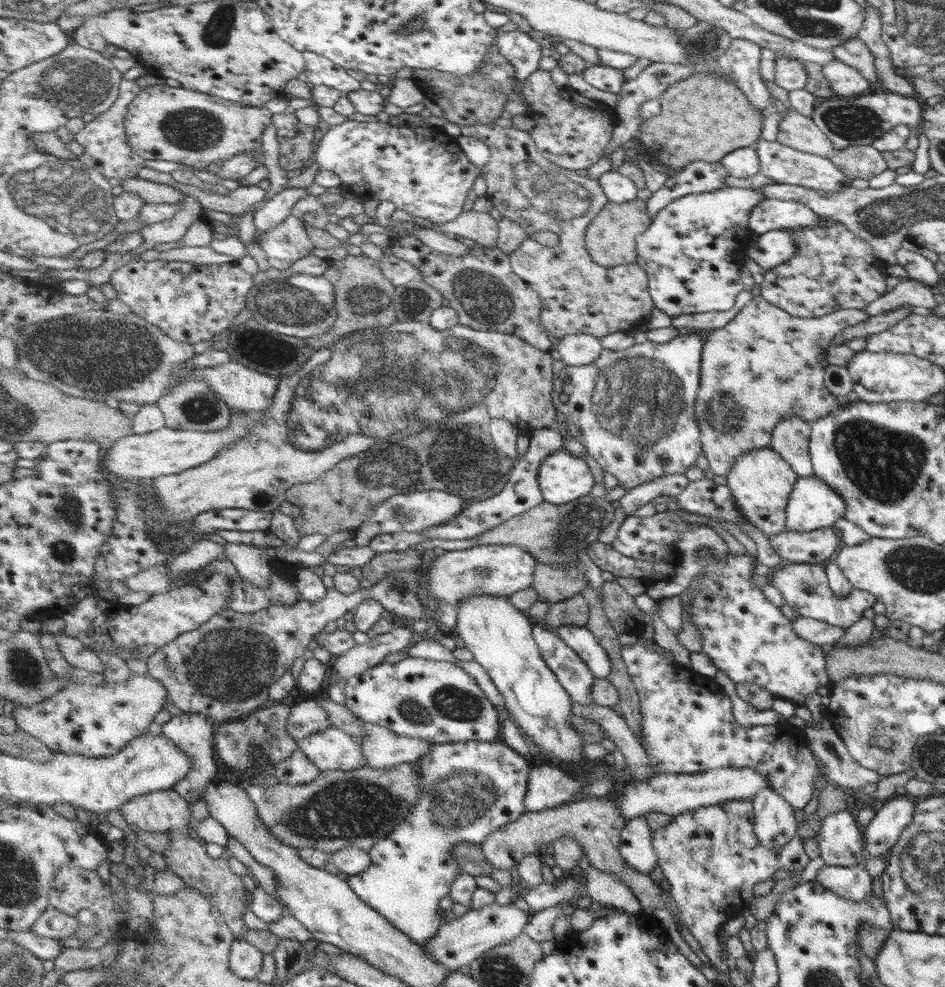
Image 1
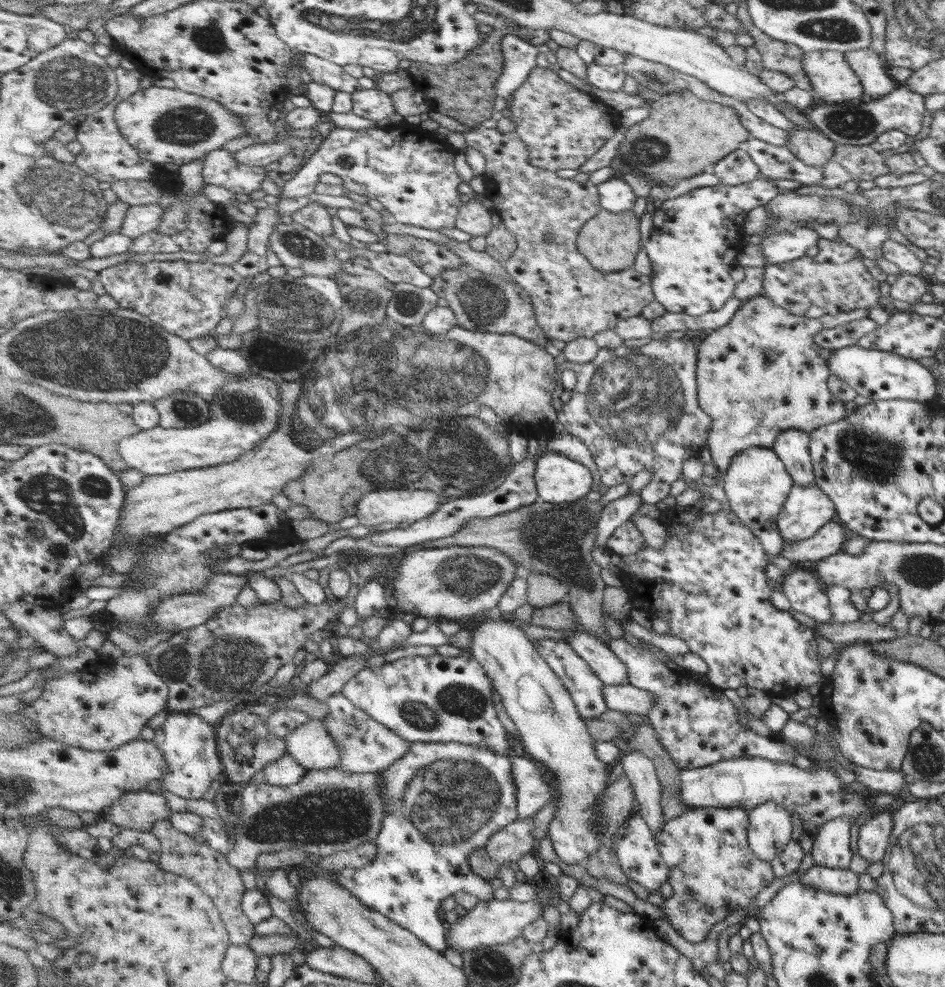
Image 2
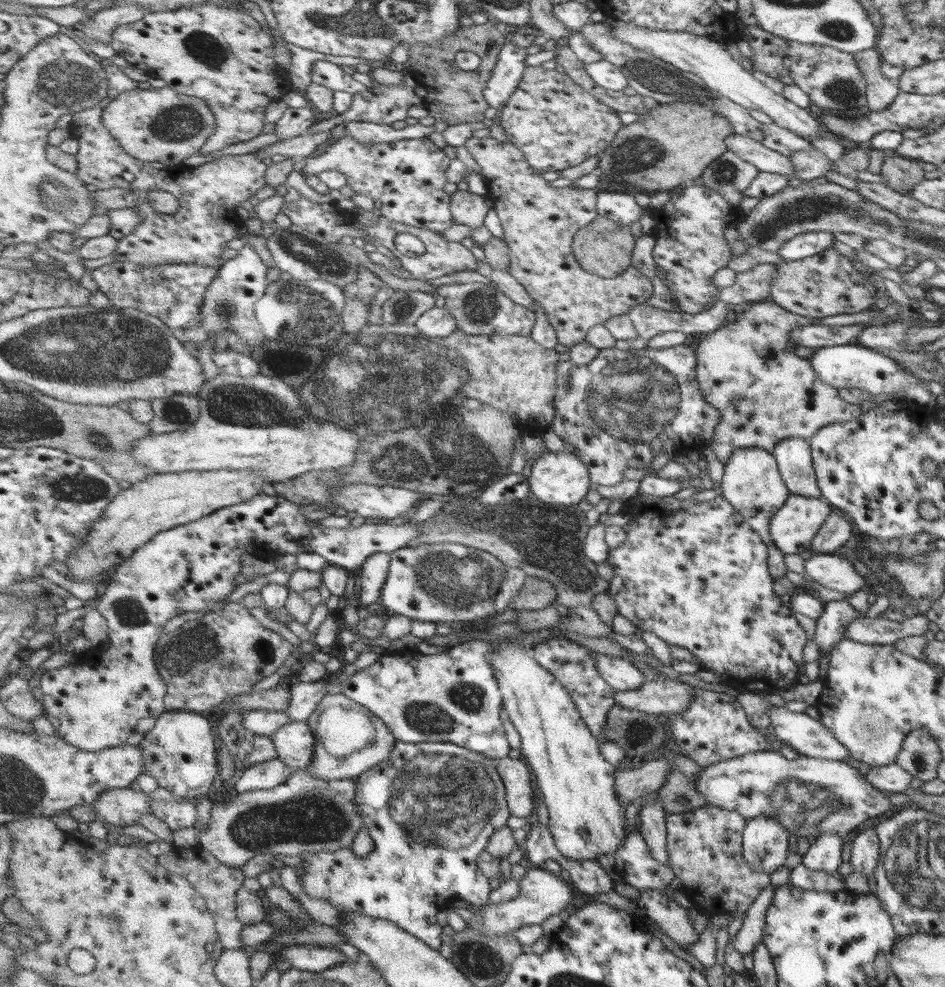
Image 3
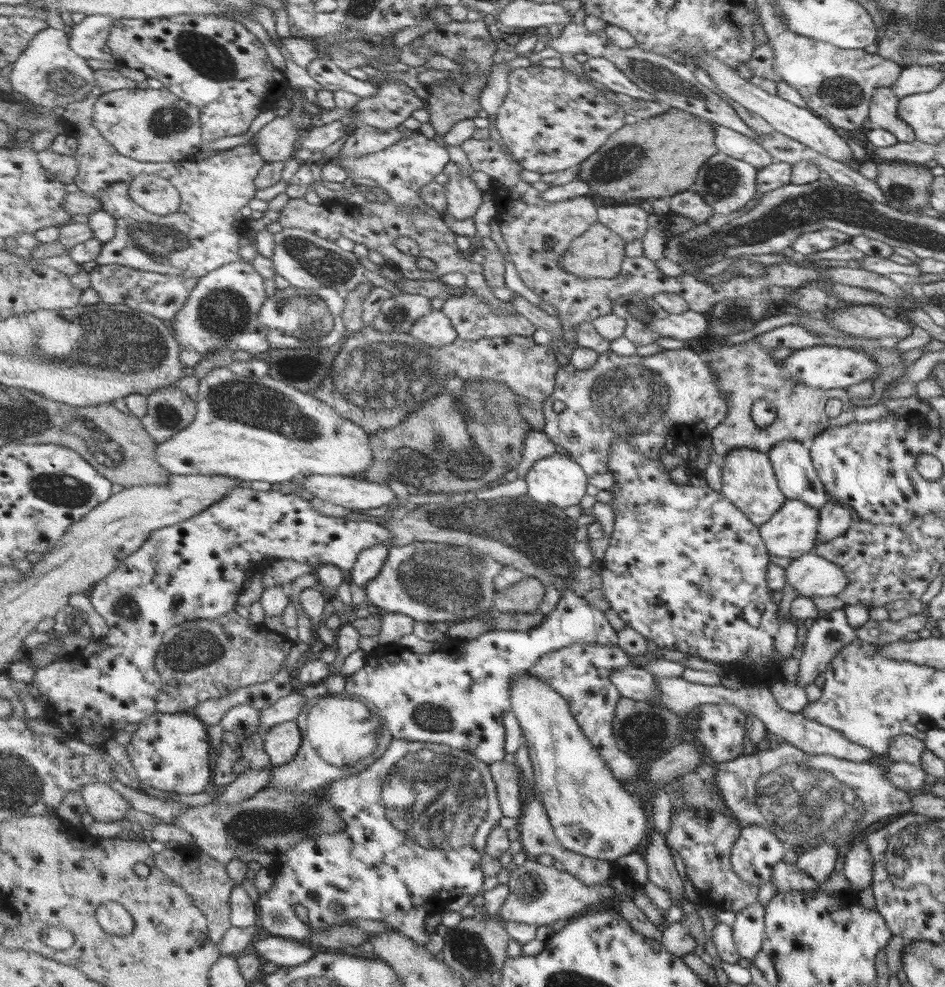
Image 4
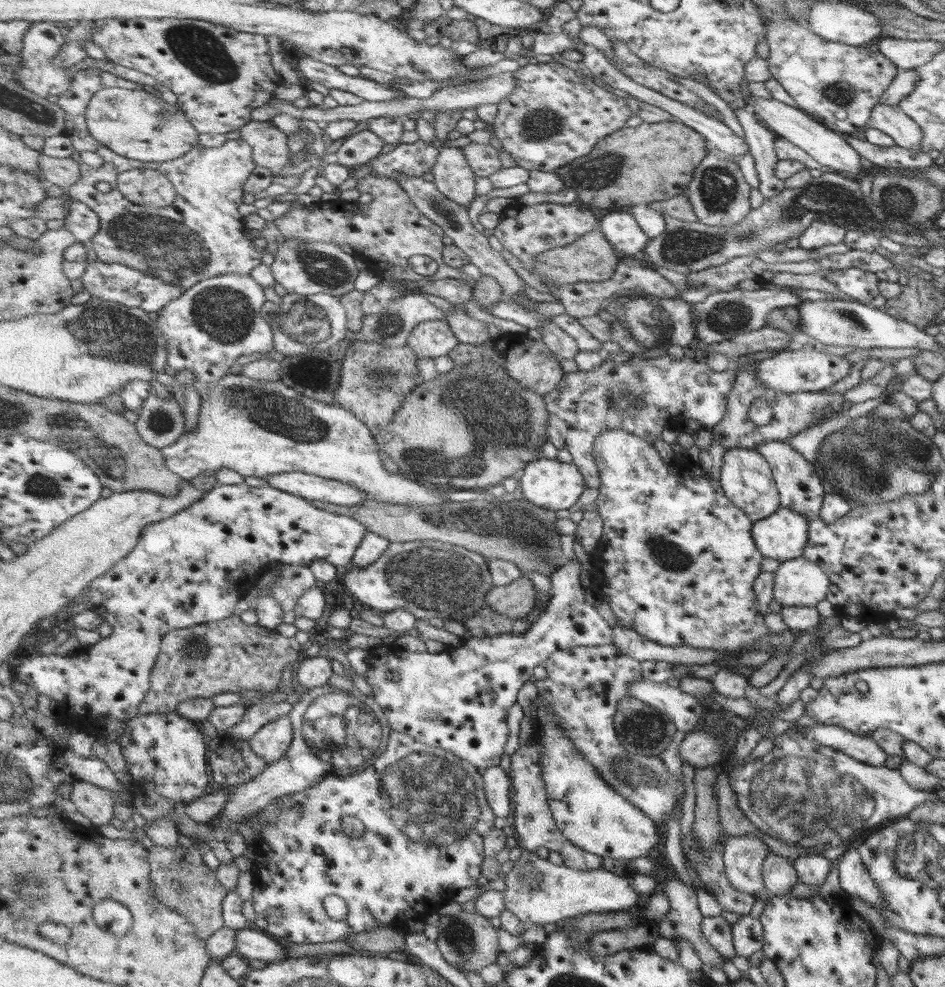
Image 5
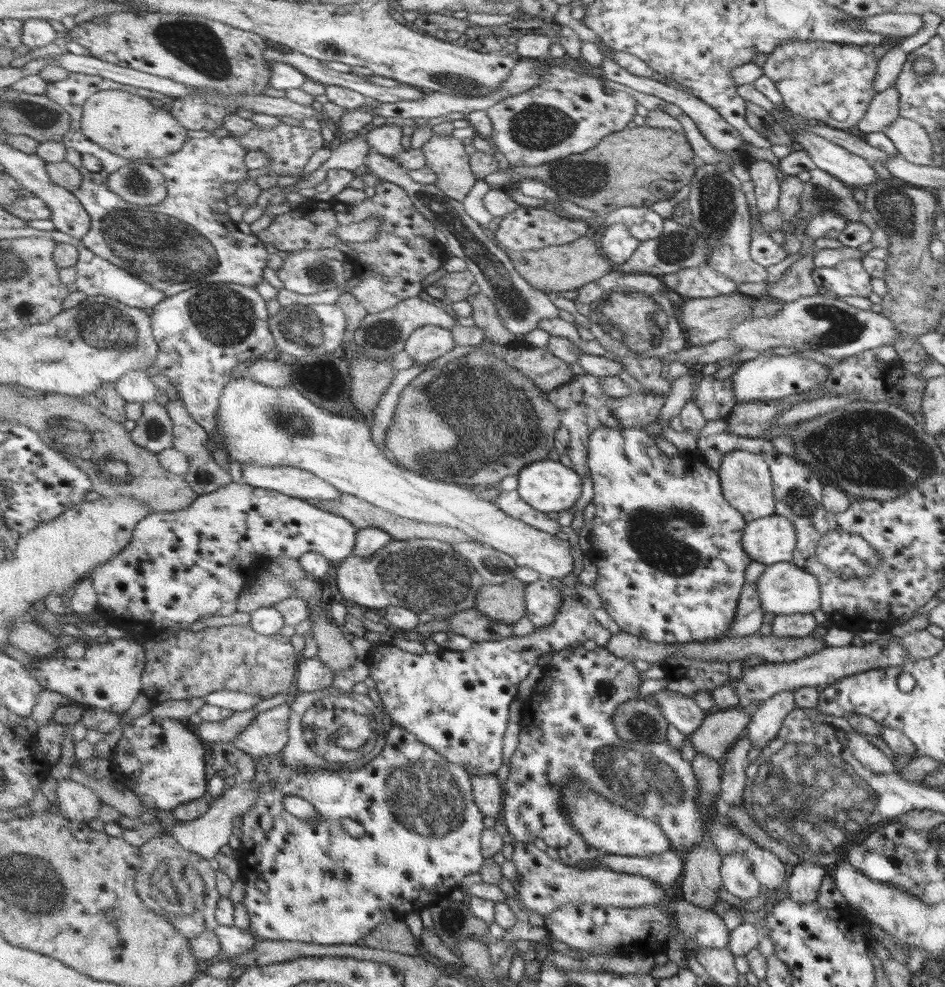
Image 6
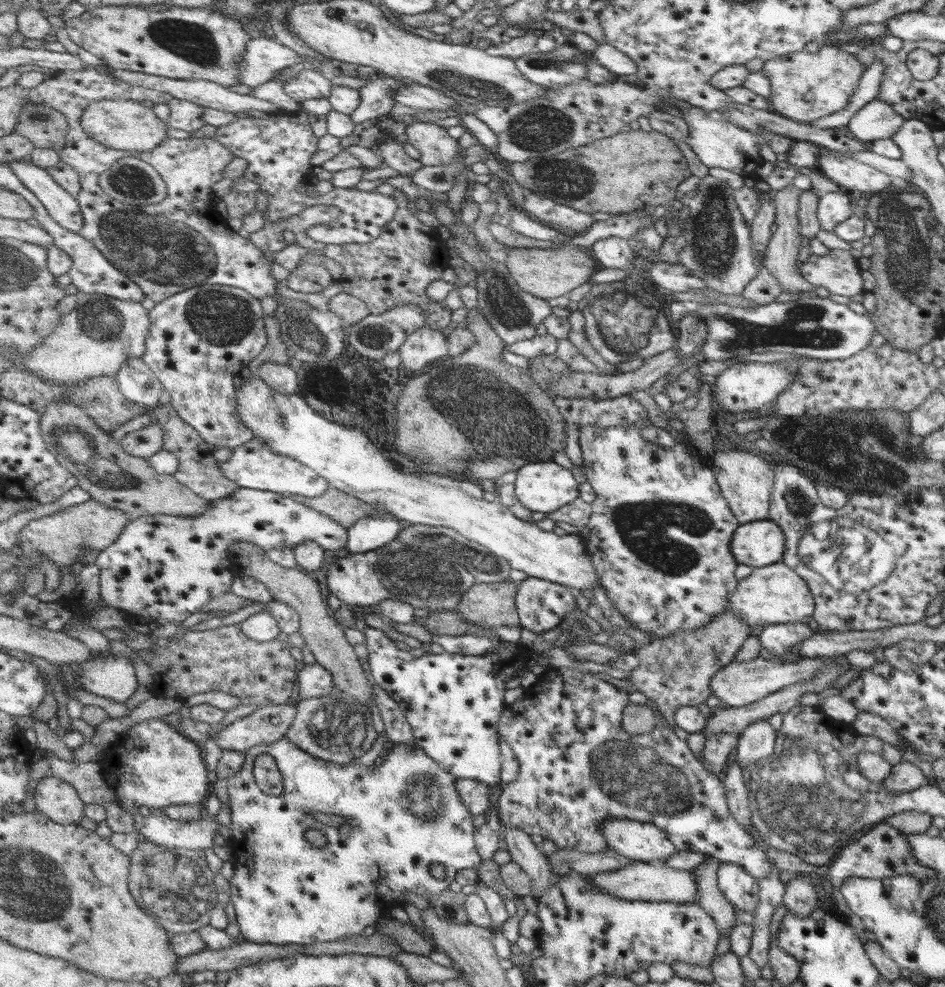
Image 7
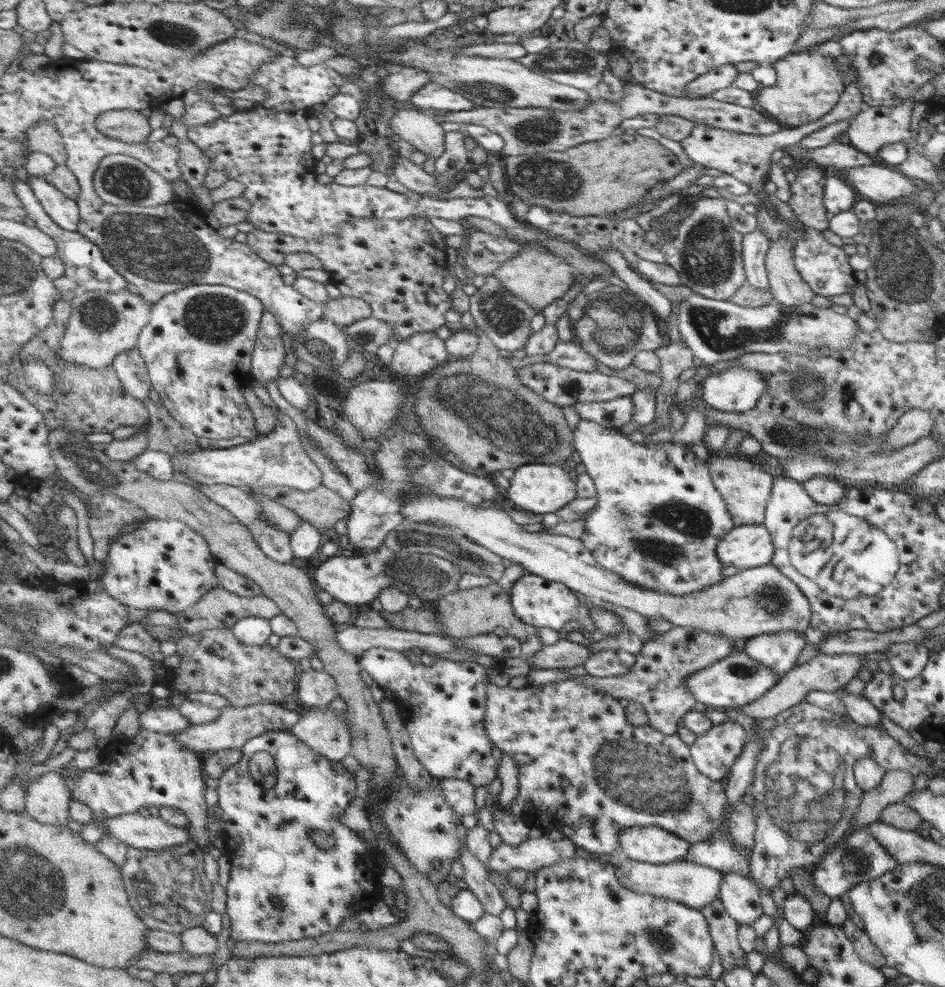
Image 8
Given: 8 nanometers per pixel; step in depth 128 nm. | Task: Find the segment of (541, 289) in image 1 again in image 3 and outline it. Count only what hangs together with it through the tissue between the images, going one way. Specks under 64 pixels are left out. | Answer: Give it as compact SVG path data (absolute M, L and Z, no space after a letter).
M491 136L471 137L464 146L480 166L488 186L487 196L495 201L495 212L500 218L504 240L510 251L510 273L527 289L535 304L545 311L547 320L557 332L558 342L566 346L568 351L585 341L587 333L593 326L605 325L605 322L613 316L628 314L635 304L649 302L655 292L653 281L650 274L643 273L635 265L632 264L621 276L603 278L587 272L574 258L572 247L579 230L587 227L600 216L598 214L599 193L572 186L553 188L540 176L540 172L531 167L523 152L509 140L500 142Z

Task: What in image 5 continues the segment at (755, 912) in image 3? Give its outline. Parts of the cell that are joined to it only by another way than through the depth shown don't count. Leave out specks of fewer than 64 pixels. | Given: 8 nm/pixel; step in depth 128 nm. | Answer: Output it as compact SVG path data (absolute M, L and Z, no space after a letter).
M739 915L732 933L735 955L748 958L753 952L762 950L762 926L750 915Z

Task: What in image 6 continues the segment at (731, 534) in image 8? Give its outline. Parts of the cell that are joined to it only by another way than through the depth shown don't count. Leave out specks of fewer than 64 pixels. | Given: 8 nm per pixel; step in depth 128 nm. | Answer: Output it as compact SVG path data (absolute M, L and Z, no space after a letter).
M775 514L750 520L743 527L742 546L753 562L765 565L790 562L795 530L787 518Z

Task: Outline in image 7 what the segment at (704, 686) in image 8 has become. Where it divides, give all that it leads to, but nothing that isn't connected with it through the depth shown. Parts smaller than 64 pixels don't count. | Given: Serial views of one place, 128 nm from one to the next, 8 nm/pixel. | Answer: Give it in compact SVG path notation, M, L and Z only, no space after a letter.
M757 657L745 662L729 662L724 668L711 676L709 691L711 696L717 698L725 707L742 707L755 703L781 688L810 680L817 668L822 666L821 659L802 658L801 661L790 664L775 660L763 660Z

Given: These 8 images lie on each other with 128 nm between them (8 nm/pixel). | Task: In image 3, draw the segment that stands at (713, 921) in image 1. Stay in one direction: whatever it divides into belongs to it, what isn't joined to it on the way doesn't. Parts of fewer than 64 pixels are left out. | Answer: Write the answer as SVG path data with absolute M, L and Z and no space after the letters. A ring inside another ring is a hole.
M713 805L699 806L689 812L667 813L669 866L683 883L684 893L704 914L721 915L731 911L748 911L754 898L769 885L769 874L755 872L742 858L742 831L746 820L739 813ZM645 888L636 898L637 907L643 912L643 918L659 924L658 928L683 948L699 941L701 937L691 925L688 909L670 902L661 890Z

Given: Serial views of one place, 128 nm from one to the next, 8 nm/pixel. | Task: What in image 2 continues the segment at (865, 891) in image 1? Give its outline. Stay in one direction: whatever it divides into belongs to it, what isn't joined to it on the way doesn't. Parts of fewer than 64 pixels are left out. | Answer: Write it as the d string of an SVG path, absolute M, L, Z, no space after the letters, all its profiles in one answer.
M811 865L805 873L799 877L799 882L838 895L850 895L857 891L857 874L849 869L827 868Z

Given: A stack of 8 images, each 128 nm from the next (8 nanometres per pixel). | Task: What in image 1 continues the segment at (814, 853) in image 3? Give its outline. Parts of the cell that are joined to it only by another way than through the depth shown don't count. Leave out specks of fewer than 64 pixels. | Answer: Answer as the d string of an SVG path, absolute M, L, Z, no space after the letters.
M847 810L827 814L821 820L818 833L813 838L817 842L819 858L825 865L850 867L866 856L862 832Z

